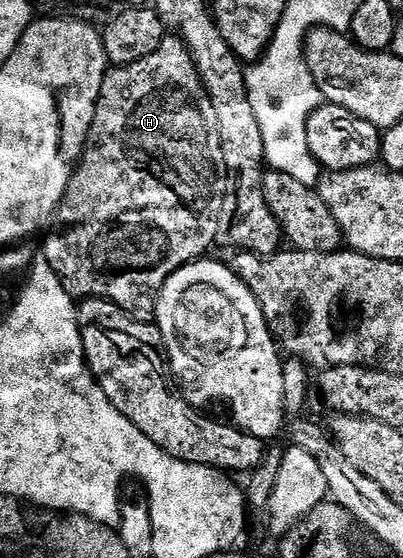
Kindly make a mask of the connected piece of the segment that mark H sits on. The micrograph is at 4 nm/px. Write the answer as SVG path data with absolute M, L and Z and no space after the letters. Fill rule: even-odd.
M164 38L155 45L154 48L150 49L146 54L140 55L138 58L115 67L112 67L108 71L107 75L103 77L103 85L99 91L99 97L95 103L95 113L93 114L93 120L91 122L91 129L87 134L87 142L83 145L83 154L79 158L78 165L74 172L71 173L71 181L69 186L65 190L63 195L63 202L55 209L53 213L53 221L55 220L55 229L47 236L47 241L41 246L41 252L47 256L49 264L53 266L53 270L59 276L60 282L65 286L65 290L72 298L98 298L101 300L109 300L112 304L115 304L118 308L122 308L124 312L134 313L135 308L143 308L152 303L156 299L157 293L160 288L163 287L163 283L167 280L167 277L171 275L172 272L177 271L177 269L182 266L182 264L190 264L192 260L198 260L200 258L206 257L208 255L207 247L210 246L211 242L214 240L215 236L217 238L218 231L218 221L217 212L211 209L211 199L215 196L215 183L218 182L219 176L221 180L221 172L215 169L215 160L217 164L217 153L219 152L219 132L215 129L215 115L211 109L211 99L207 96L206 90L203 89L203 83L199 77L199 71L195 68L195 60L191 57L191 49L183 43L182 39L175 38L175 40L170 40L170 38Z

